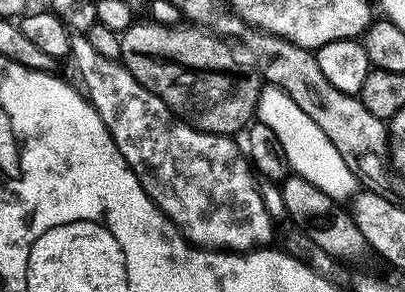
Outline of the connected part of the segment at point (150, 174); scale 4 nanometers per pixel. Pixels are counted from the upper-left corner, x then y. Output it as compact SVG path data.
M76 34L72 39L71 61L76 61L76 70L84 81L83 93L102 116L102 124L110 132L118 152L130 164L138 176L142 188L154 200L161 212L180 229L180 233L197 248L247 252L269 245L274 221L267 214L266 204L260 194L257 175L246 157L245 151L231 137L223 134L207 134L181 122L171 108L154 92L150 92L124 67L123 62L106 60L90 44L87 34Z

